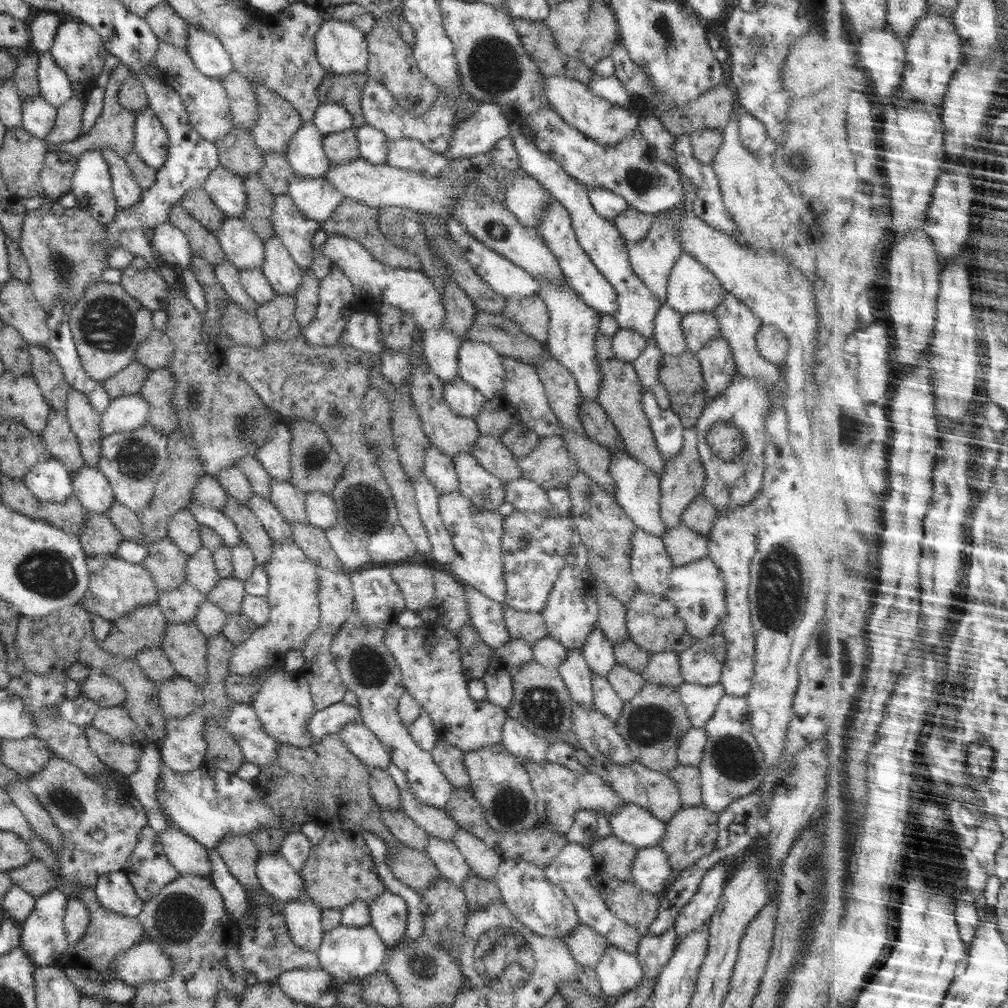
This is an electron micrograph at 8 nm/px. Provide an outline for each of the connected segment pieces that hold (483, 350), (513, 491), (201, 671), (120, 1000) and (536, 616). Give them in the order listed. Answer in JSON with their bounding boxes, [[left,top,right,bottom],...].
[[458,340,505,399],[505,477,560,516],[161,621,208,689],[61,966,136,1004],[502,607,549,645]]

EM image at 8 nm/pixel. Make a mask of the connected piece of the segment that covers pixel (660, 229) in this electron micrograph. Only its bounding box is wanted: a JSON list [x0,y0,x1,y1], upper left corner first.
[627,201,692,303]

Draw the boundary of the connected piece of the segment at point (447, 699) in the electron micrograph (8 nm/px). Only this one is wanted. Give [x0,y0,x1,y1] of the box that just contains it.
[383,620,508,754]

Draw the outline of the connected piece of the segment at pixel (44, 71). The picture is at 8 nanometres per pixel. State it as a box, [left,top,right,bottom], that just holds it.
[37,52,72,108]

